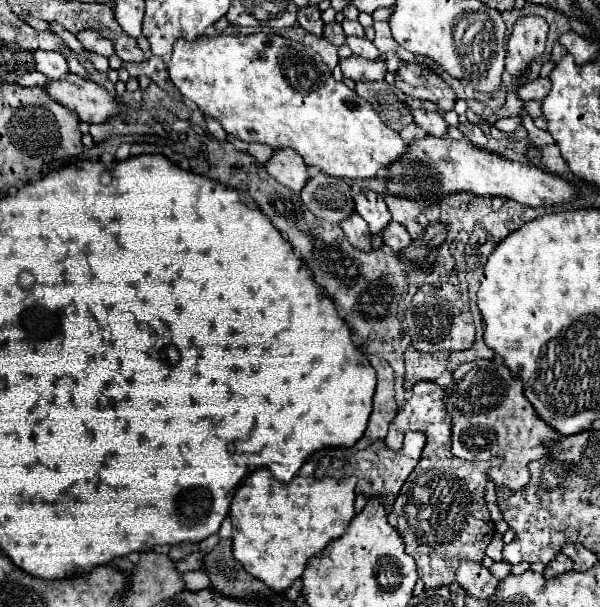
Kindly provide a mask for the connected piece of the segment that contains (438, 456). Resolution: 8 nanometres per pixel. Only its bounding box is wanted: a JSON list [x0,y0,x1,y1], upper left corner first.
[385,382,495,590]

